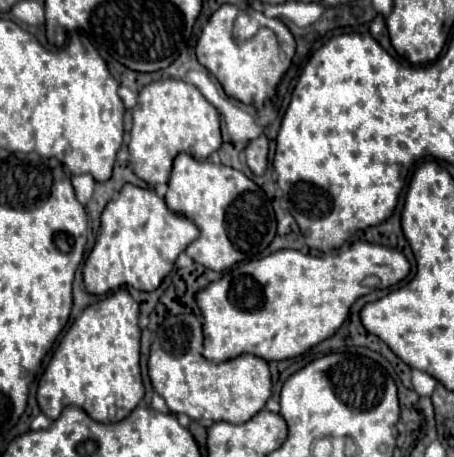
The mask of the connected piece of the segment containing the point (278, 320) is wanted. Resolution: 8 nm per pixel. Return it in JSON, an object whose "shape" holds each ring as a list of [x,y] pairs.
{"shape":[[[366,241],[324,257],[282,249],[260,261],[240,263],[196,295],[204,317],[204,357],[212,363],[224,363],[244,353],[266,361],[294,359],[332,337],[356,299],[374,289],[392,287],[408,273],[410,263],[400,251]]]}

